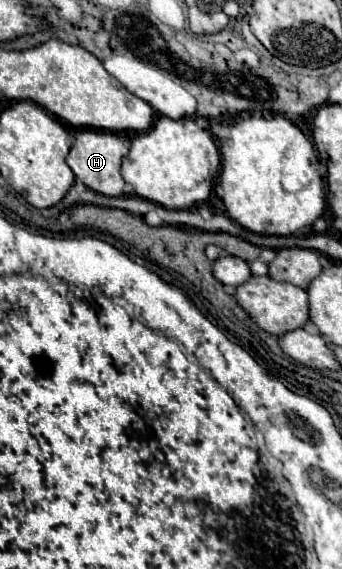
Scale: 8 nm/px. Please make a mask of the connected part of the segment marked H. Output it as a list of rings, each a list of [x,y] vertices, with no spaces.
[[[84,129],[77,133],[66,163],[88,189],[108,195],[108,197],[120,197],[124,189],[124,179],[120,175],[120,163],[124,155],[128,155],[130,146],[130,139],[125,132]]]

